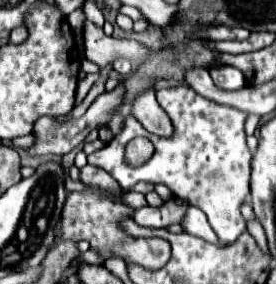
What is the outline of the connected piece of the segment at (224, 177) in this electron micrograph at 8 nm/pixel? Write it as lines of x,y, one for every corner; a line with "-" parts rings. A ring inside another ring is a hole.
187,86
157,90
157,102
163,110
167,110
175,126
173,138
159,138
147,132
135,118
127,118
121,134
105,148
89,154
87,162
109,172
125,192
129,192
137,182
169,186
177,198
189,200
207,214
217,236
231,236
231,242
235,242
247,228
241,216
241,204
249,194
251,174
251,150
245,142
247,112
225,104
215,104
213,100
195,94
195,90
-
135,136
145,136
155,144
155,154
139,168
127,166
123,158
125,144

